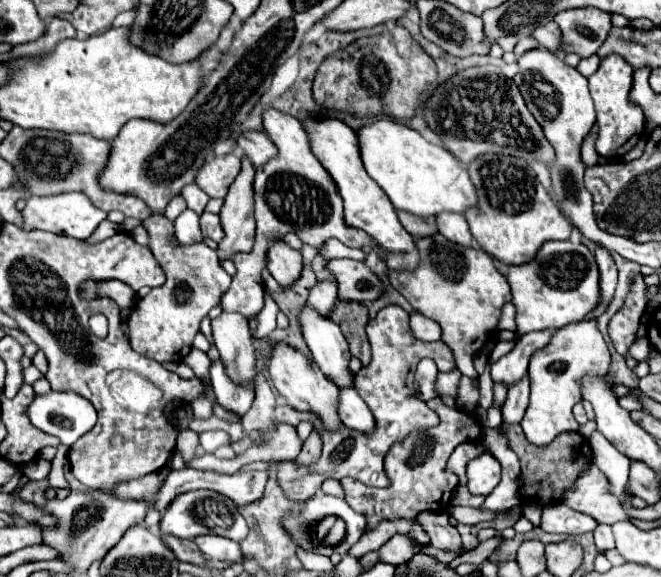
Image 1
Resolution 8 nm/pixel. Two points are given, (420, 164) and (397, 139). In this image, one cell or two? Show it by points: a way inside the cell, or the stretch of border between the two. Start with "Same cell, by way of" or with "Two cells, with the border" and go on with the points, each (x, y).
Same cell, by way of (406, 150)

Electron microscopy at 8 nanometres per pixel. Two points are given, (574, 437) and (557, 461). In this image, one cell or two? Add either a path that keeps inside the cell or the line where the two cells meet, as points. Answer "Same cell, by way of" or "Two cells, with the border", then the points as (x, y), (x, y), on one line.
Same cell, by way of (560, 447)

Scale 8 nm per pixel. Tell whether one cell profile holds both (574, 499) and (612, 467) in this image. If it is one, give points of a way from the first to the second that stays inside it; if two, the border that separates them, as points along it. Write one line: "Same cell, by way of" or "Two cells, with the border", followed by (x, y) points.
Two cells, with the border (593, 463), (601, 470), (601, 473), (605, 474), (605, 477), (609, 480), (609, 485), (611, 485), (611, 491), (619, 498), (619, 501), (624, 502)

